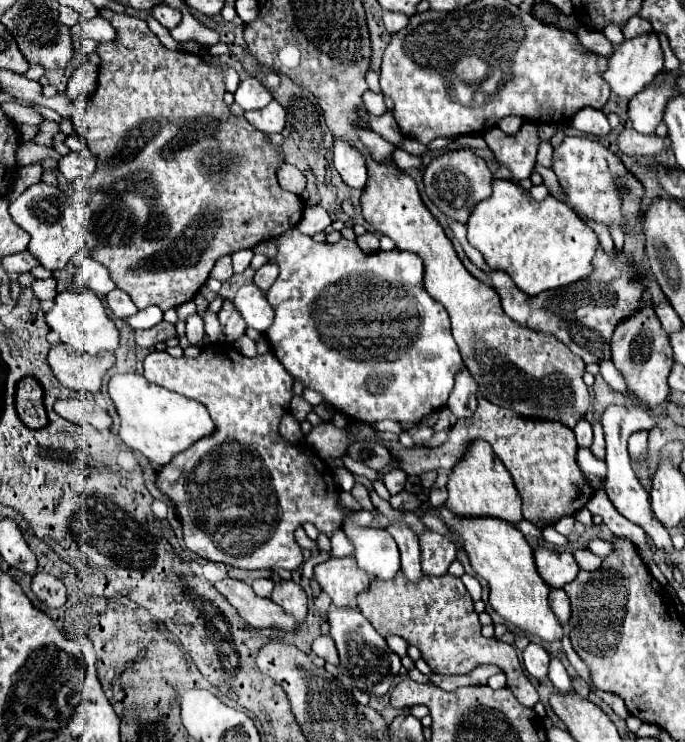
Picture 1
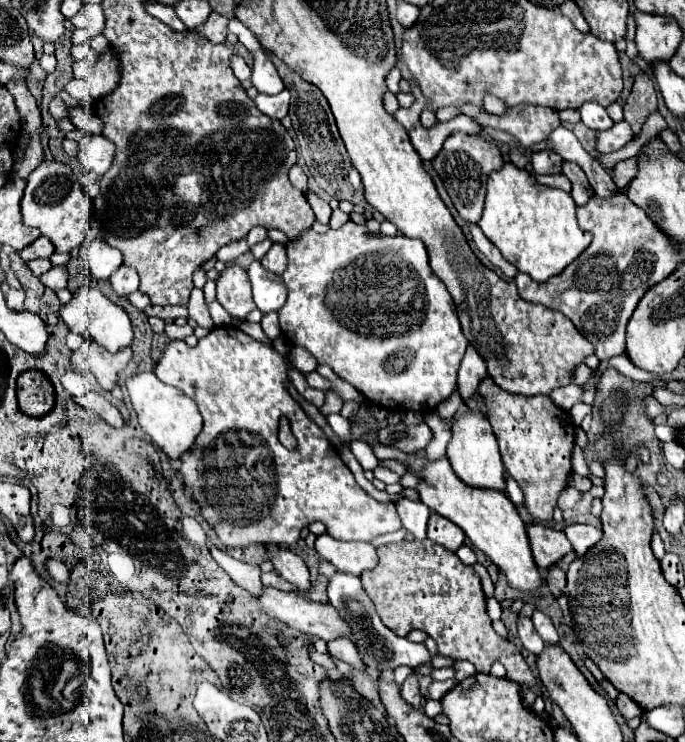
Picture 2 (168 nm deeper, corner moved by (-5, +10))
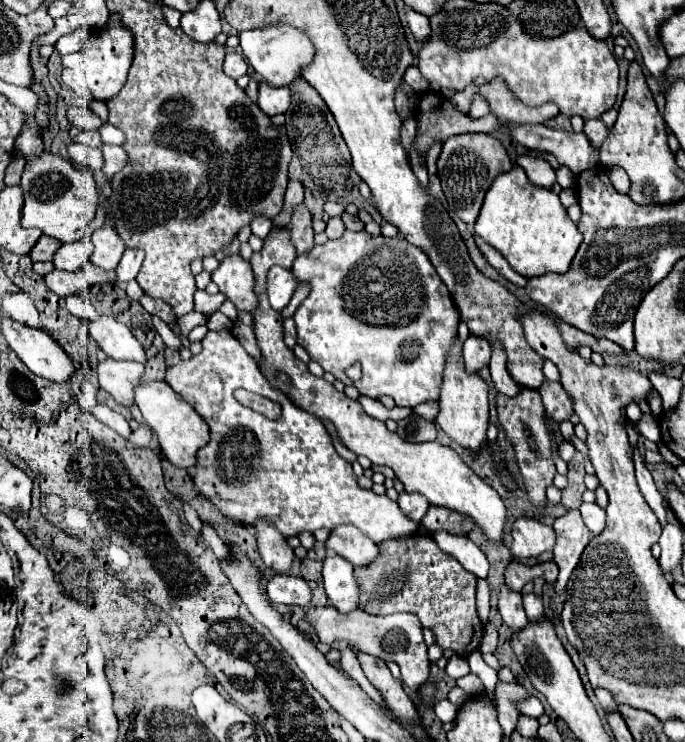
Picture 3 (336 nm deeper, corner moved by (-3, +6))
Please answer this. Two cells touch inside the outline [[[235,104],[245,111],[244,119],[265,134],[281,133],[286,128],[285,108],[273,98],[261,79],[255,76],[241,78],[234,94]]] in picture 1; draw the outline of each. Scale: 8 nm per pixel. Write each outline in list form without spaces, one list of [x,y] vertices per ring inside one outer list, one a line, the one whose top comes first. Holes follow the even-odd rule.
[[[246,75],[241,78],[234,97],[235,104],[247,112],[265,107],[273,99],[273,94],[264,86],[261,79]]]
[[[273,98],[262,109],[254,109],[244,114],[244,119],[248,123],[265,134],[281,133],[286,128],[286,112],[285,108]]]

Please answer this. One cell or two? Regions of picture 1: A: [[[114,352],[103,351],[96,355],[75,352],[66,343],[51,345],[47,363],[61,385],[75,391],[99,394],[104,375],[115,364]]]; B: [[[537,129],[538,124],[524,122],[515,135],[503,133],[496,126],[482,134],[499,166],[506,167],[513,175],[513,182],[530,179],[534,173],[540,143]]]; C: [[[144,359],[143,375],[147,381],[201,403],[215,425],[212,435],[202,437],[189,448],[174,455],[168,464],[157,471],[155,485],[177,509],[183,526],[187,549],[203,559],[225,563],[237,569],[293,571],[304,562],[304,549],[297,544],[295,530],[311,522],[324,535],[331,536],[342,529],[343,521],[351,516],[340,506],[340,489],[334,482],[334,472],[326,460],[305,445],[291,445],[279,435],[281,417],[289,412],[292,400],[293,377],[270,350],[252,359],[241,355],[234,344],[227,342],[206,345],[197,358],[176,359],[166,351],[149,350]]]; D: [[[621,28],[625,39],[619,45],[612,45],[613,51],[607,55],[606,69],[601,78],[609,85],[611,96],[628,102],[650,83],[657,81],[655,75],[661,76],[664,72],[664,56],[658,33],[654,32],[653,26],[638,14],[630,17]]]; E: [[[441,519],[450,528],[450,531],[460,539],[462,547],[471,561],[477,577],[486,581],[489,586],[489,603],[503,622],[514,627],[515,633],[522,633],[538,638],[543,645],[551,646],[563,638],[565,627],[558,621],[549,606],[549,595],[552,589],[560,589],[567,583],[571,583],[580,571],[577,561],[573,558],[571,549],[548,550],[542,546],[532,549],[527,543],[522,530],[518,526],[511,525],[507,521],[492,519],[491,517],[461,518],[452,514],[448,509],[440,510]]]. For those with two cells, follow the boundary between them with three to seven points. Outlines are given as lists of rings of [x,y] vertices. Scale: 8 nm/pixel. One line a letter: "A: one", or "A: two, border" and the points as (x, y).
A: one
B: one
C: one
D: two, border (653, 32), (639, 34), (625, 38)
E: two, border (534, 549), (533, 557), (536, 570), (541, 578), (552, 588)

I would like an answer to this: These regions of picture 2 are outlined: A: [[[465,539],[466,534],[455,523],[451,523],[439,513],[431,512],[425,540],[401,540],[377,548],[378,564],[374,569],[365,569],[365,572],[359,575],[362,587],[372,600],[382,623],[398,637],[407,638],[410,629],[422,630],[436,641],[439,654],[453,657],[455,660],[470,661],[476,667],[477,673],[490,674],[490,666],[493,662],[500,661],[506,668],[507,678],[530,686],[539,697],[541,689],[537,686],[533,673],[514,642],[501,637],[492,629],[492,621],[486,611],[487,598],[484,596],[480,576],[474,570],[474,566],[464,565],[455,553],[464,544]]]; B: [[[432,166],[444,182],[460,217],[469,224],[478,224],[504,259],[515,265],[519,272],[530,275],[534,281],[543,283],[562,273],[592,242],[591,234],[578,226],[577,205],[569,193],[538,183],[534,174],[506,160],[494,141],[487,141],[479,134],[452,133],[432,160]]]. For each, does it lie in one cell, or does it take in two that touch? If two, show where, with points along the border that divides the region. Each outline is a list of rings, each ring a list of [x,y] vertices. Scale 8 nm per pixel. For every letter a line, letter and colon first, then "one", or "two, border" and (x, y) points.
A: two, border (427, 538), (438, 542), (454, 552)
B: two, border (506, 160), (486, 180), (484, 203), (477, 223)

